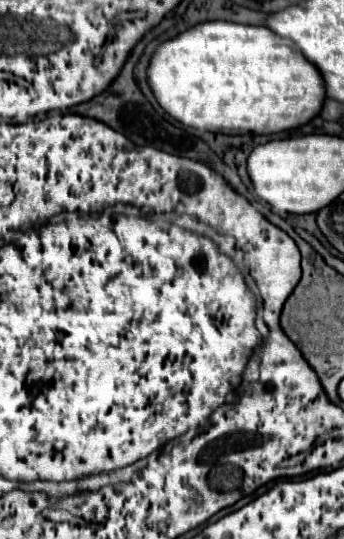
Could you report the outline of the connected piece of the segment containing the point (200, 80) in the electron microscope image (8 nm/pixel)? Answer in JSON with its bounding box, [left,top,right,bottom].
[148,20,326,136]

